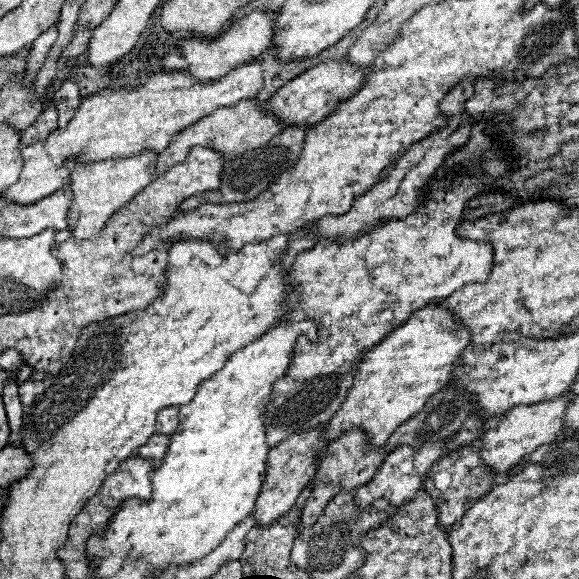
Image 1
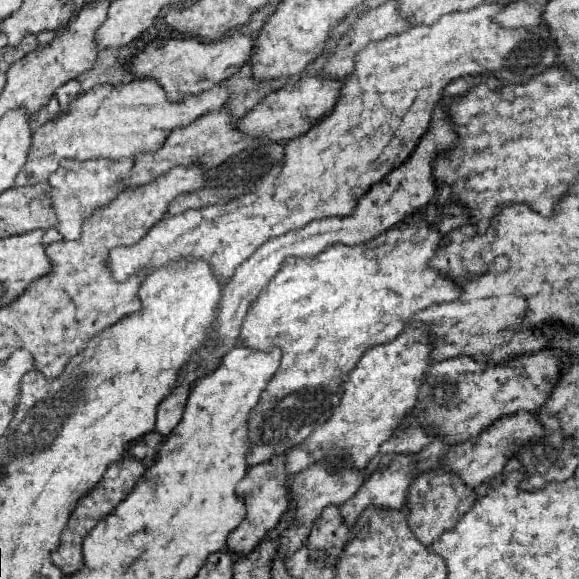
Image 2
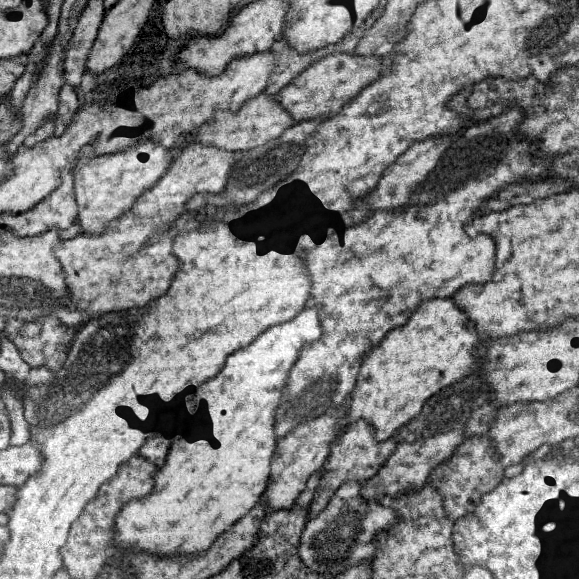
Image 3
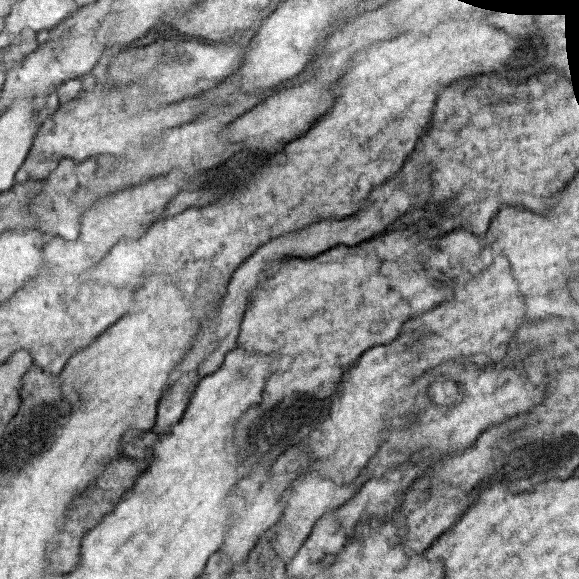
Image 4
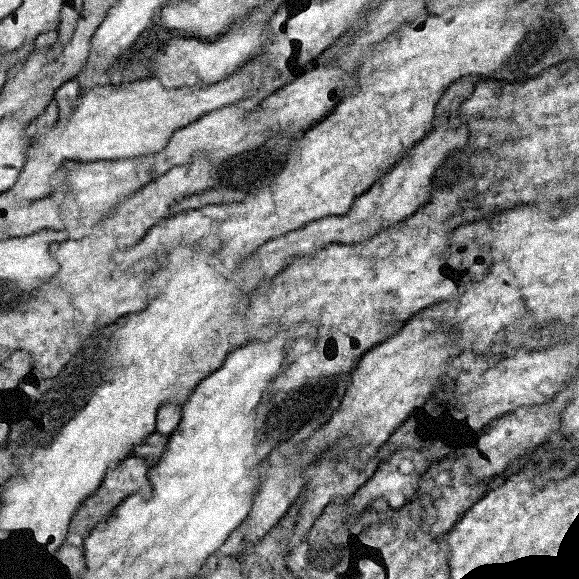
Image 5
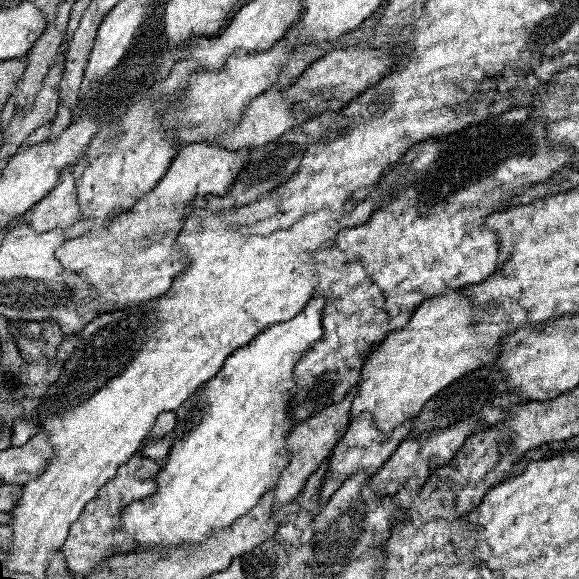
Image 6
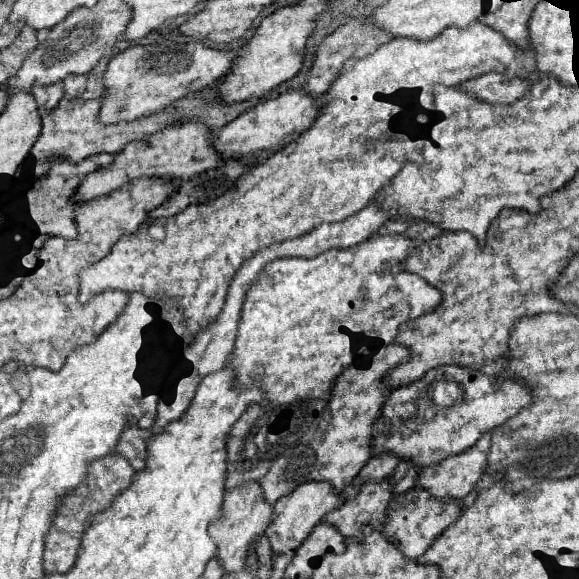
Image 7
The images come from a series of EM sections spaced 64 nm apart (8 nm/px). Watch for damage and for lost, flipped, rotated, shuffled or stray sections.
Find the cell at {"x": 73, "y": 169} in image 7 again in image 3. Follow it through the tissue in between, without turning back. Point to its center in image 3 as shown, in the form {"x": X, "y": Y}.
{"x": 106, "y": 187}

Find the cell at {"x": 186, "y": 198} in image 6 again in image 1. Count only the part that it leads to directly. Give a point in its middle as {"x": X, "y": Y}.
{"x": 101, "y": 278}

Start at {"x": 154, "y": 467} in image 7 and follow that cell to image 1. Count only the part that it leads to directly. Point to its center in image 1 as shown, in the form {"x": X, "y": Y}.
{"x": 217, "y": 462}

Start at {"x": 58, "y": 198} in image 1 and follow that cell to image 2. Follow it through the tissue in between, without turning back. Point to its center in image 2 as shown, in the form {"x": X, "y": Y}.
{"x": 14, "y": 212}

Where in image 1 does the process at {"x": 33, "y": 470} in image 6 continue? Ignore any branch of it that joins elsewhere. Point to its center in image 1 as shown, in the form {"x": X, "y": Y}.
{"x": 2, "y": 467}

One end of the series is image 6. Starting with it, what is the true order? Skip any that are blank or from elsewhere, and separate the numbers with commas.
6, 3, 1, 5, 2, 4, 7

